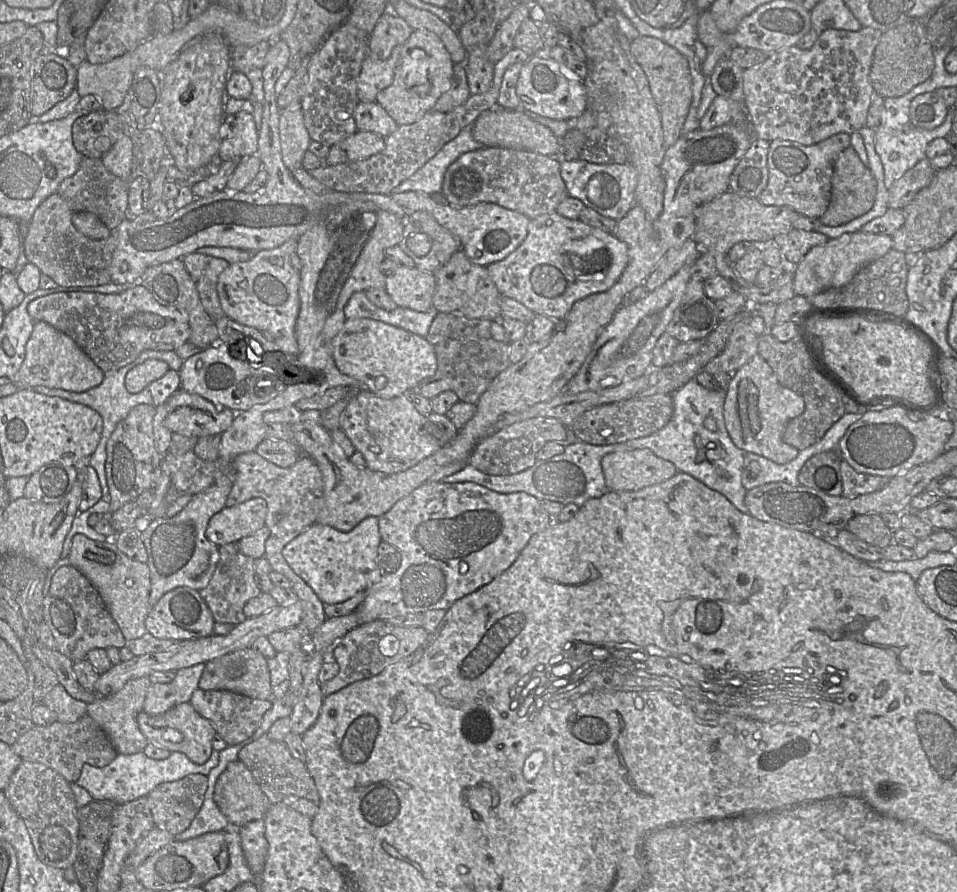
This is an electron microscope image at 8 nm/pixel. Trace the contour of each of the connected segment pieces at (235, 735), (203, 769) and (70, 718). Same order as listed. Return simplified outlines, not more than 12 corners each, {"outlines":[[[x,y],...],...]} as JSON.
{"outlines":[[[196,689],[190,703],[228,746],[250,738],[269,700]],[[144,752],[118,754],[107,766],[85,763],[77,784],[94,800],[122,804],[158,785],[219,763],[204,764],[182,752],[163,760]],[[59,683],[42,703],[58,721],[73,723],[87,714],[87,703]]]}

